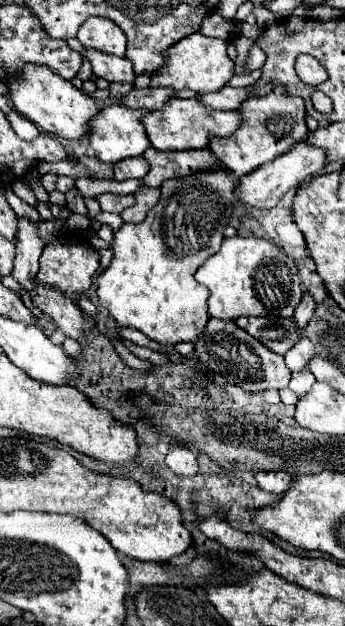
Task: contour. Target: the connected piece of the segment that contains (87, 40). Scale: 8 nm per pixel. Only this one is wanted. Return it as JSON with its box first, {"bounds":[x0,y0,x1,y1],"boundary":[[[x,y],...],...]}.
{"bounds":[78,17,126,57],"boundary":[[[88,17],[80,25],[78,39],[84,47],[92,47],[92,49],[98,49],[110,55],[124,57],[124,51],[126,51],[124,31],[116,23],[104,17]]]}

